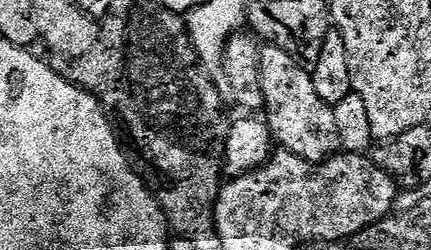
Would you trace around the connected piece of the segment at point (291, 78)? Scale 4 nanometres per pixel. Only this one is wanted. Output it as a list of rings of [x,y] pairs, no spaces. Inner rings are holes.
[[[265,46],[260,49],[257,58],[257,72],[258,86],[262,90],[263,119],[269,125],[272,139],[276,143],[278,140],[284,151],[314,166],[334,155],[339,148],[335,116],[332,107],[315,94],[310,69],[298,64],[291,54]]]

